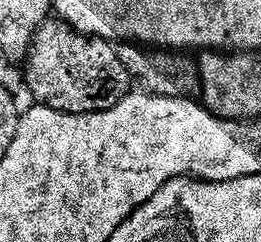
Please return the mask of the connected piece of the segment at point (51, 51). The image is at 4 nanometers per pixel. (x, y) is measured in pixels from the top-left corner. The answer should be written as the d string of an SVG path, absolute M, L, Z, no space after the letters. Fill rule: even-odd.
M50 17L33 35L33 45L24 64L25 83L38 104L63 113L82 115L92 111L106 111L123 101L134 90L135 84L127 65L119 59L117 47L110 40L92 35L81 35L70 23L60 17Z

